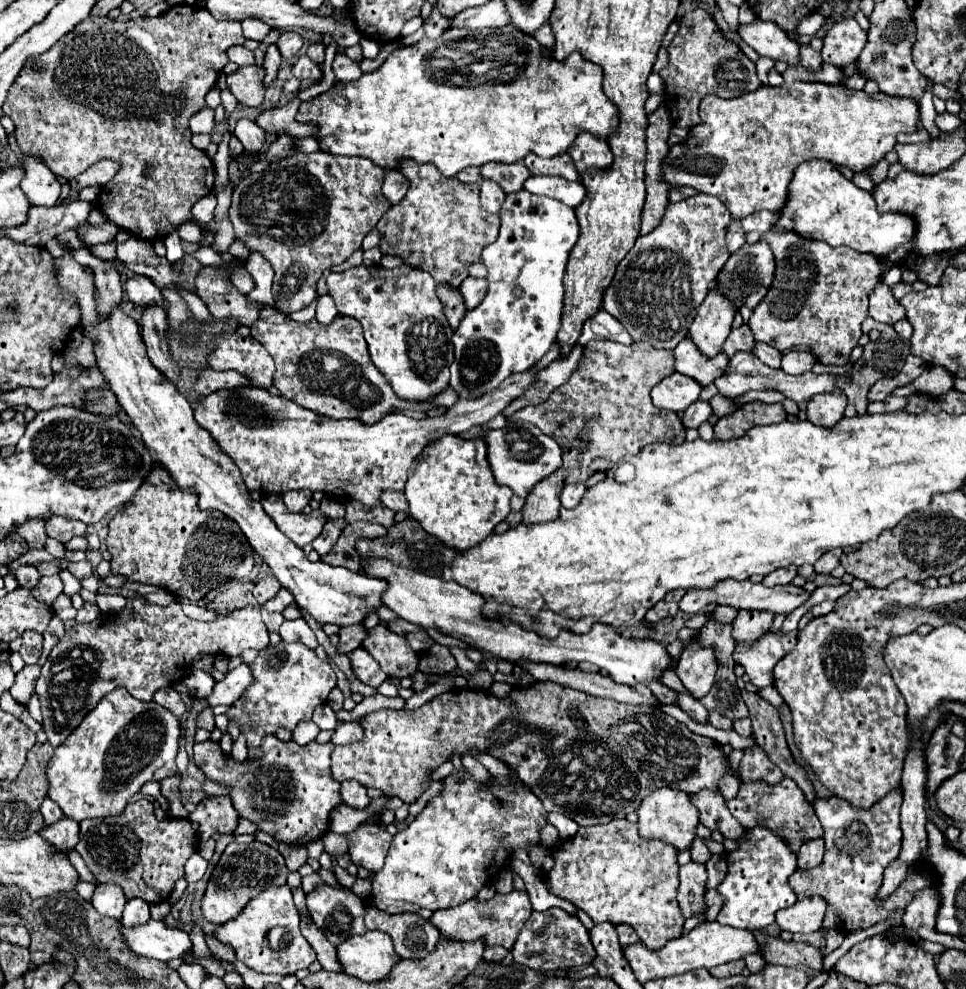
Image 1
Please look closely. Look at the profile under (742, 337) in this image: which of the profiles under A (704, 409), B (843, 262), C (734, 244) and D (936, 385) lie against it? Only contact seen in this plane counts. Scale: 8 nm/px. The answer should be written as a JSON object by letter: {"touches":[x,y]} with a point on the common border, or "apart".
{"A":"apart","B":{"touches":[752,333]},"C":"apart","D":"apart"}

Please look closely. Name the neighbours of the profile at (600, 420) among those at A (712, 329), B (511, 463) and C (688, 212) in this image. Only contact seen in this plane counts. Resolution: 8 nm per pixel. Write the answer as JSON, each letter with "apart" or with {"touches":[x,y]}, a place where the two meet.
{"A":"apart","B":{"touches":[557,468]},"C":{"touches":[653,346]}}

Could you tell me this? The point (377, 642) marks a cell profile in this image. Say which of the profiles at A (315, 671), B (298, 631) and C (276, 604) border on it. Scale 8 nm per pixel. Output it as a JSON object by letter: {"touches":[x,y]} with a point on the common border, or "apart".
{"A":"apart","B":"apart","C":"apart"}

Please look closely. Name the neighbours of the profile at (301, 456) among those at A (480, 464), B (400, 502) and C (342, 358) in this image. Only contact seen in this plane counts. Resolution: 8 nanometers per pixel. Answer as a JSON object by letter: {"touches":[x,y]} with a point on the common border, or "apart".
{"A":{"touches":[422,451]},"B":{"touches":[389,490]},"C":{"touches":[327,414]}}

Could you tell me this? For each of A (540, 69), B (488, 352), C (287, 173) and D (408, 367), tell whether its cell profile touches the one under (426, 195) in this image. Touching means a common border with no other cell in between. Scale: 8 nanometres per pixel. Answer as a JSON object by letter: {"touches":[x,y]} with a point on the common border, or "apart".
{"A":{"touches":[426,162]},"B":{"touches":[494,239]},"C":{"touches":[382,215]},"D":{"touches":[422,270]}}

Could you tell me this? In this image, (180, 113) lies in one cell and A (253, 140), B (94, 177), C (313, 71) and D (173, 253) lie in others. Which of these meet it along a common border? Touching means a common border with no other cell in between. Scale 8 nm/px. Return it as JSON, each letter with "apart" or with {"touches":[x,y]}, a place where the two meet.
{"A":"apart","B":{"touches":[93,164]},"C":"apart","D":{"touches":[170,233]}}

